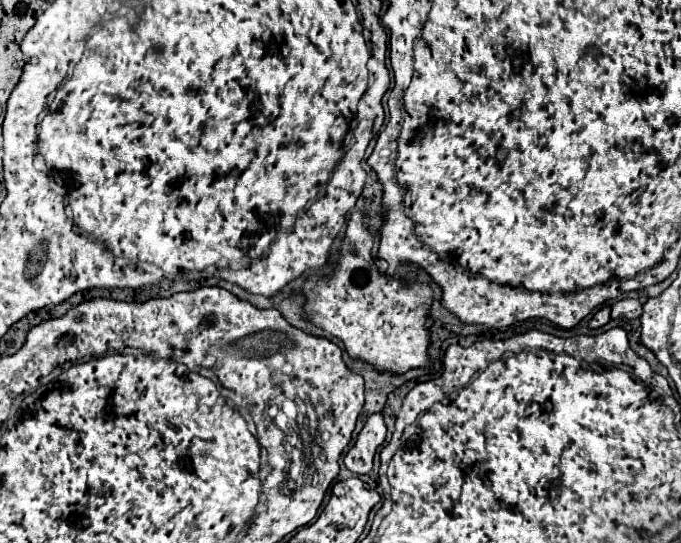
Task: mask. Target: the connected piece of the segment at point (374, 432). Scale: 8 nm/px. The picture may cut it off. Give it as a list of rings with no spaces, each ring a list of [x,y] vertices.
[[[374,413],[368,417],[364,429],[358,435],[358,441],[354,443],[354,447],[344,457],[346,469],[356,473],[356,475],[370,473],[374,453],[384,443],[384,439],[386,439],[386,425],[382,419],[382,413]]]

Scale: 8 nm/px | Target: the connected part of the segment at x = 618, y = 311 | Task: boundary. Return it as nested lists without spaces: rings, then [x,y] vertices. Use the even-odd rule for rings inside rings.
[[[622,299],[612,305],[612,319],[638,319],[642,315],[642,305],[636,299]]]

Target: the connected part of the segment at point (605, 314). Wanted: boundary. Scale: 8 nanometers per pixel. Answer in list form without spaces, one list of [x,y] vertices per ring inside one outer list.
[[[604,305],[604,307],[590,319],[588,327],[590,327],[590,329],[598,329],[598,327],[604,327],[608,321],[610,321],[610,307]]]

